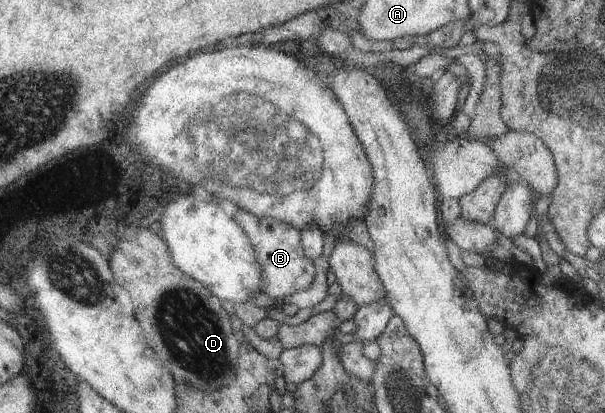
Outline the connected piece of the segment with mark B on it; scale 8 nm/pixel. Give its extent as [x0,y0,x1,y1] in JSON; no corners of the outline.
[231,209,314,298]

